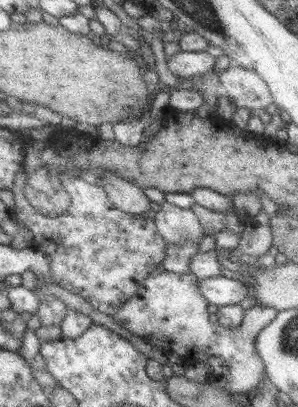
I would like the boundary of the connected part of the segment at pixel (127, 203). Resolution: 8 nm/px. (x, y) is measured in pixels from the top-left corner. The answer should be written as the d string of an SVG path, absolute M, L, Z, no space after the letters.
M106 176L97 183L103 187L113 207L121 210L121 212L141 216L141 213L150 210L150 201L143 194L143 189L137 185L131 184L118 176Z

